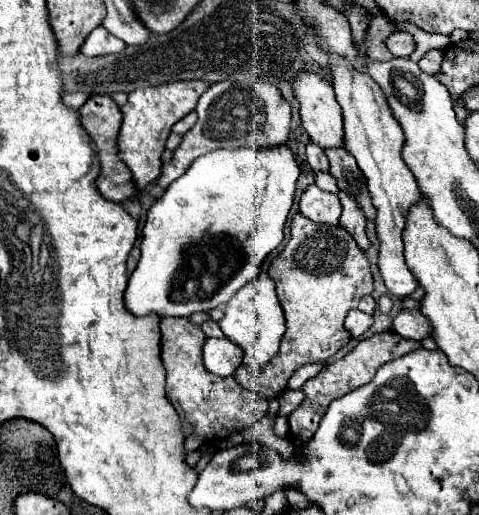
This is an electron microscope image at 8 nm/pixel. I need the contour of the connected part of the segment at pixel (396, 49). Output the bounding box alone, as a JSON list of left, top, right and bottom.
[386,31,416,57]

